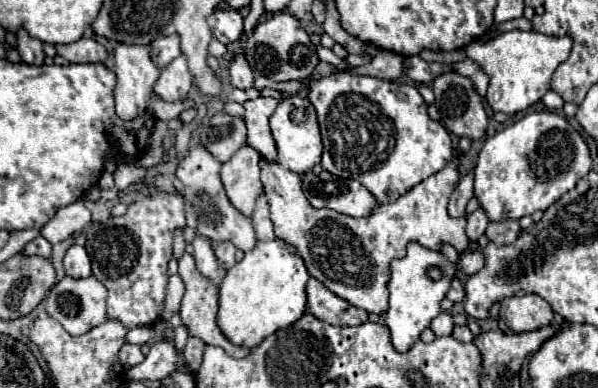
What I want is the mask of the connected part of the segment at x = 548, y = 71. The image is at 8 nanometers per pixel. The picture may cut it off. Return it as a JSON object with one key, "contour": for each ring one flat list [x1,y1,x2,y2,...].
{"contour":[[508,31,492,37,486,43,474,41,466,45,464,51,490,77,486,101,492,111,514,115,526,111,530,105,542,99,542,95,550,89,550,79,556,67,568,59,570,47,570,37,548,37,538,31]]}

